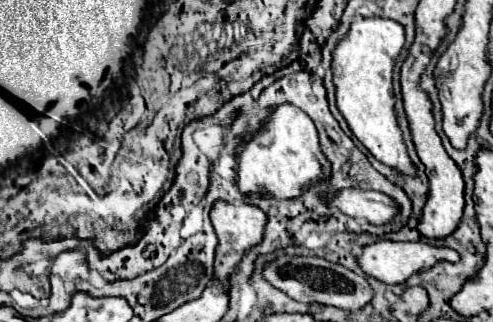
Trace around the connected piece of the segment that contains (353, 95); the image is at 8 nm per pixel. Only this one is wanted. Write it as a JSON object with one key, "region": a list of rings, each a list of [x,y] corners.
{"region":[[[357,17],[353,19],[347,35],[335,45],[331,69],[335,85],[335,103],[341,115],[345,117],[351,133],[369,149],[369,153],[377,161],[401,173],[415,173],[393,109],[395,97],[391,73],[403,45],[405,29],[401,27],[401,23],[383,17]]]}

